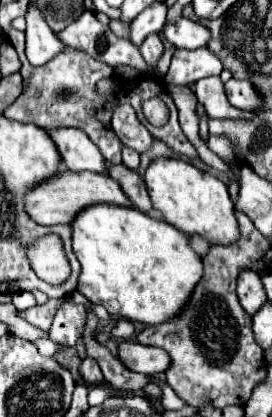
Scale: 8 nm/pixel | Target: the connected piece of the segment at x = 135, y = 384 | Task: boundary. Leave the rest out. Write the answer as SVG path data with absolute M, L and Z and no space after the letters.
M87 310L87 324L85 324L85 330L83 330L83 342L85 342L87 356L99 362L103 378L109 384L113 384L119 390L139 392L147 384L147 376L131 372L105 346L101 346L97 340L93 340L93 330L97 328L97 322L99 322L99 318L91 310Z

